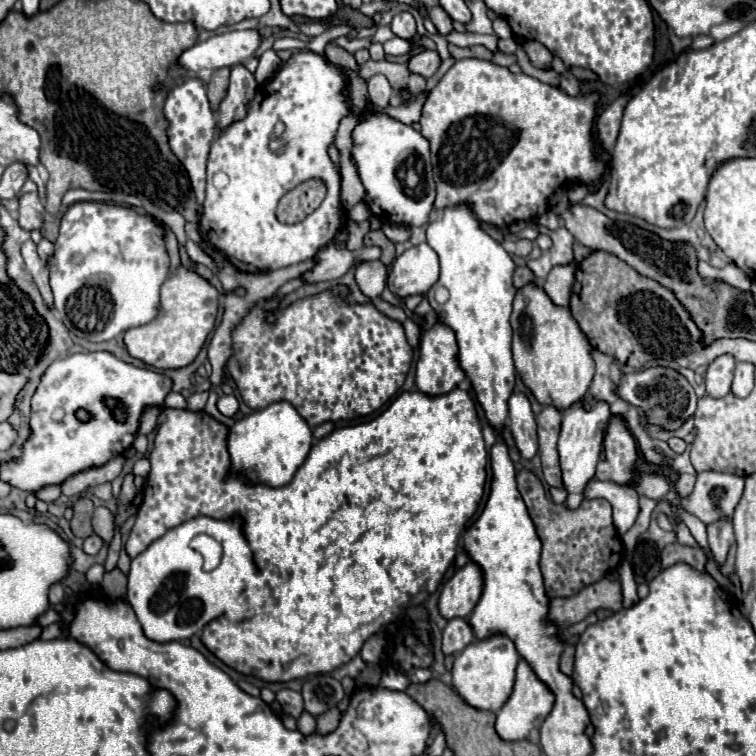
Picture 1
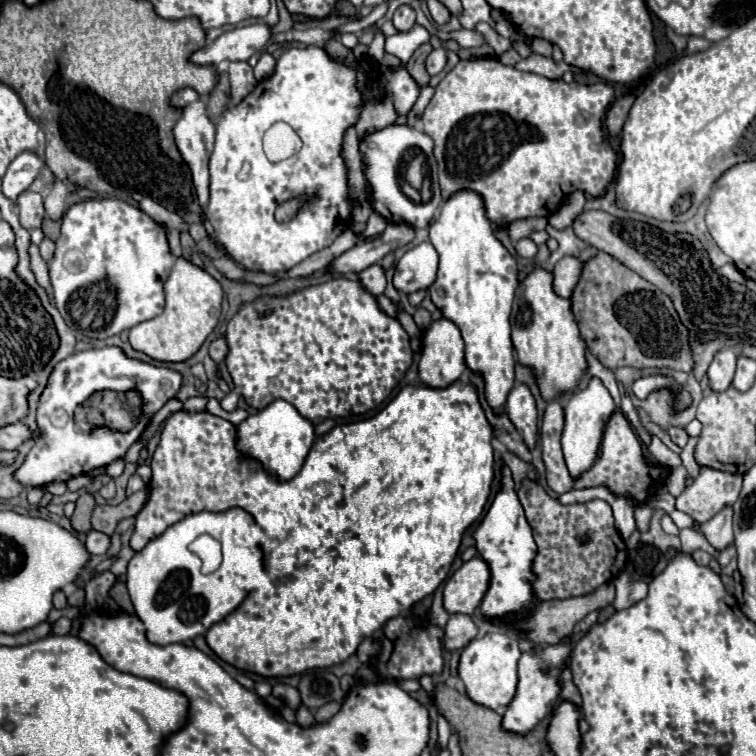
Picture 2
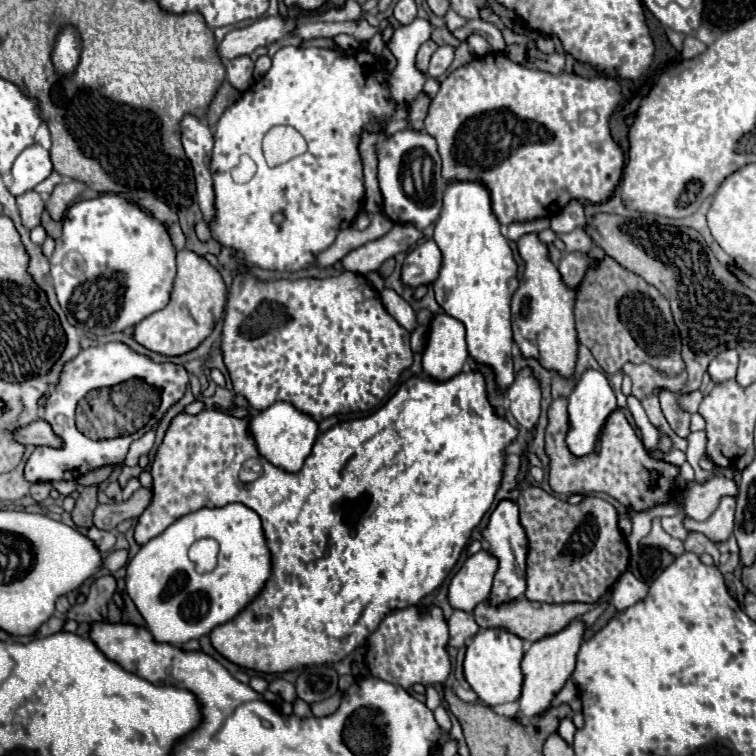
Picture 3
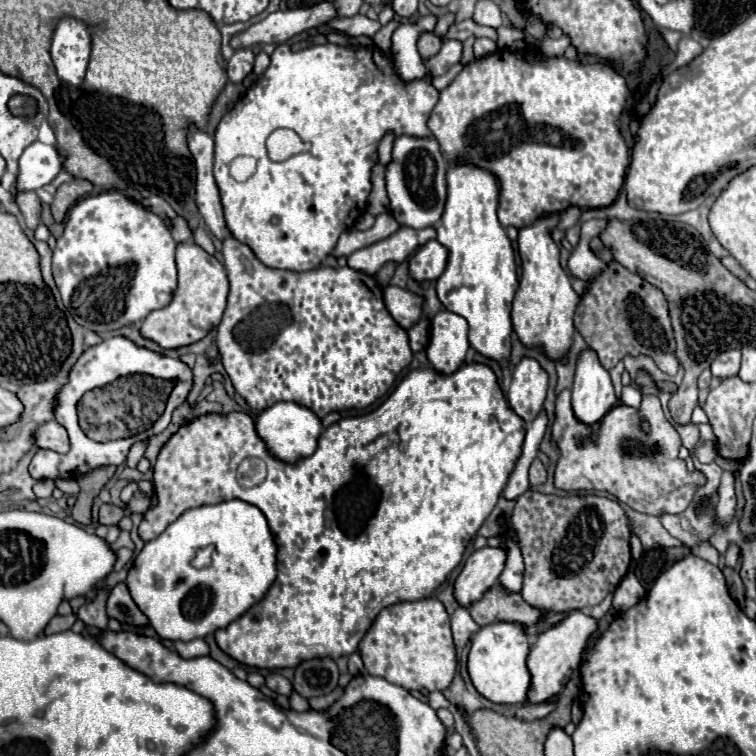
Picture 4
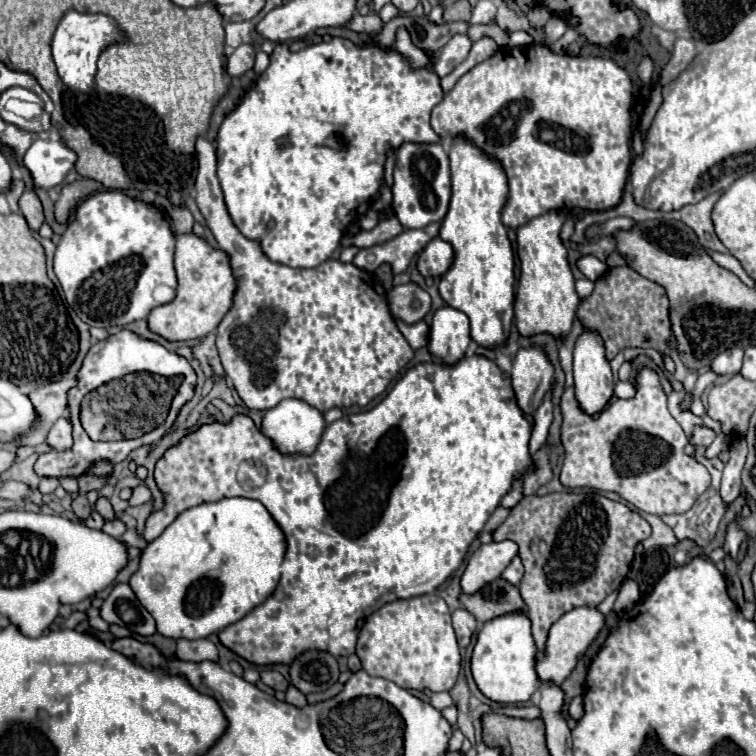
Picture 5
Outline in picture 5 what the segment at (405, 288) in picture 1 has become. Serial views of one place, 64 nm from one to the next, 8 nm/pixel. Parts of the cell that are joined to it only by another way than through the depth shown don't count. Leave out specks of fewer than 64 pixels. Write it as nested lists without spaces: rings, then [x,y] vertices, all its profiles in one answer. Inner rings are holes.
[[[434,238],[426,244],[426,248],[418,254],[416,268],[424,278],[440,278],[452,264],[452,246],[442,238]]]

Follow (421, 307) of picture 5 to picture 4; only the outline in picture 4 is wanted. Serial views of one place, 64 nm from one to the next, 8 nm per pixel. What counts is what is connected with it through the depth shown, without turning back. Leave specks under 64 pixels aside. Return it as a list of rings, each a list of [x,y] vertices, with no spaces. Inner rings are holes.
[[[398,286],[384,288],[384,304],[402,328],[412,328],[422,316],[422,298]]]

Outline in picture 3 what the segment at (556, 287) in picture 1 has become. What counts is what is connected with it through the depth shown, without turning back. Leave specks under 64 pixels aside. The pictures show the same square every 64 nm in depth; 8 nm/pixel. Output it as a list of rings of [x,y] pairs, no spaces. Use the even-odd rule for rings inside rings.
[[[570,252],[558,264],[558,272],[560,272],[564,284],[568,284],[568,288],[576,288],[592,264],[594,264],[594,260],[590,260],[586,254]]]

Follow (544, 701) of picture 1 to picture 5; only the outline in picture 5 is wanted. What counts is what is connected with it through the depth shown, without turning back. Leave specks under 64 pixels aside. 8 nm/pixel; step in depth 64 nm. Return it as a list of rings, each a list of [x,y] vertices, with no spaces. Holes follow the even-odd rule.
[[[574,608],[570,612],[566,612],[558,622],[552,624],[548,638],[546,638],[546,646],[544,652],[538,654],[536,658],[536,674],[542,682],[552,682],[552,684],[562,684],[566,680],[566,676],[572,672],[572,668],[576,668],[576,662],[584,656],[586,648],[590,646],[590,642],[596,638],[596,634],[600,632],[600,628],[604,626],[604,616],[596,610],[596,608]]]

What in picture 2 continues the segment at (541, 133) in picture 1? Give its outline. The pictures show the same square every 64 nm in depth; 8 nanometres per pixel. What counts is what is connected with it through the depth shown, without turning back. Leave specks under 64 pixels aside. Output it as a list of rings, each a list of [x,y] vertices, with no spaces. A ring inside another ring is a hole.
[[[496,58],[460,60],[436,86],[422,114],[422,128],[434,140],[442,198],[448,200],[460,190],[472,190],[484,200],[486,218],[498,228],[506,228],[520,218],[552,216],[574,190],[602,196],[618,162],[602,128],[612,96],[614,90],[604,82],[594,86],[566,84],[534,72],[518,72]]]

